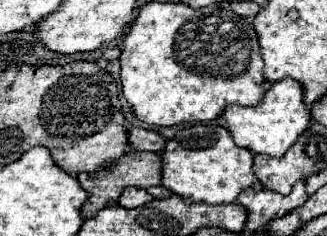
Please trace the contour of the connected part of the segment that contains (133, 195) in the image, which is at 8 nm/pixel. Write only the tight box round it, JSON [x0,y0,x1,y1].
[118,188,154,208]

